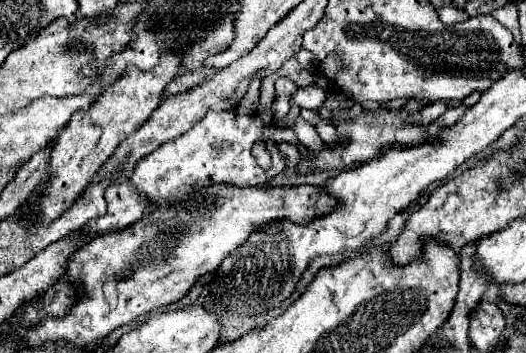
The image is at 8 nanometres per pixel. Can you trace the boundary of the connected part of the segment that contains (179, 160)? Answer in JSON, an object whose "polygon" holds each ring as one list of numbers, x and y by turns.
{"polygon":[[210,111,202,121,198,121,198,125,194,125,194,129,182,137,176,137,174,141,168,141,166,145,160,145,154,153,150,153,150,157,144,157,136,165,130,177,130,185,154,207,172,207,174,203,186,201,186,197,192,193,216,183,228,183,236,187,262,187,268,179,286,167,286,161,280,157,272,141,266,141,266,149,272,155,272,167,262,169,256,163,252,147,254,143,262,141,262,129,264,123,258,111]]}

